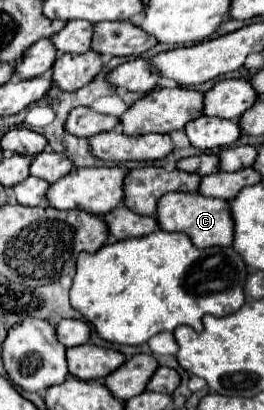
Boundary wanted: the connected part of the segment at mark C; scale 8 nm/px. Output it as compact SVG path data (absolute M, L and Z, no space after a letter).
M166 193L158 201L156 221L162 231L168 233L186 233L192 239L192 245L198 249L204 247L230 247L234 235L234 223L230 217L230 203L224 199L204 197L200 193Z

